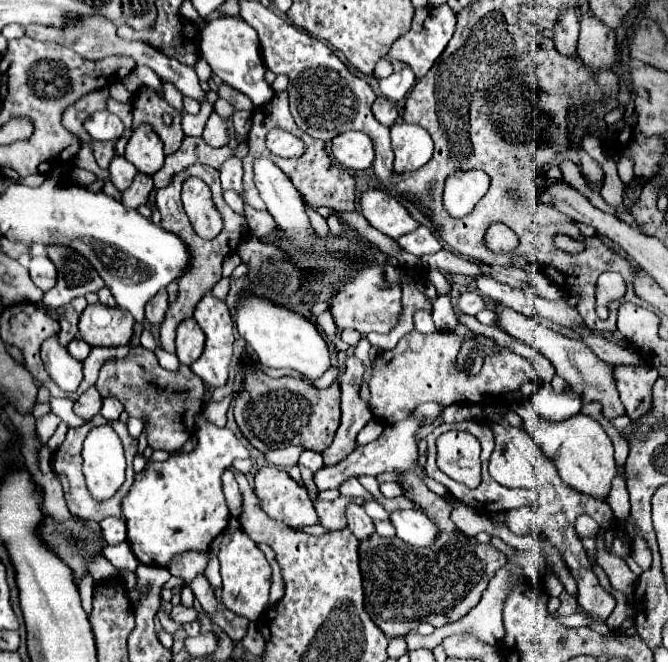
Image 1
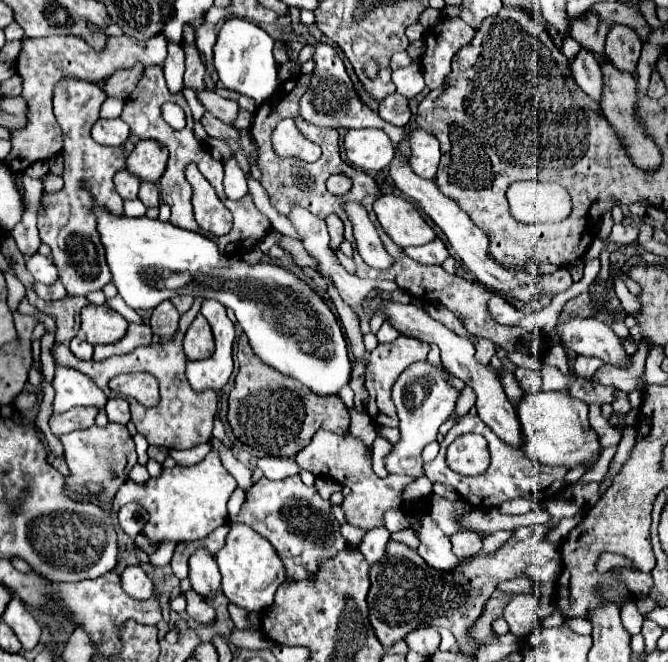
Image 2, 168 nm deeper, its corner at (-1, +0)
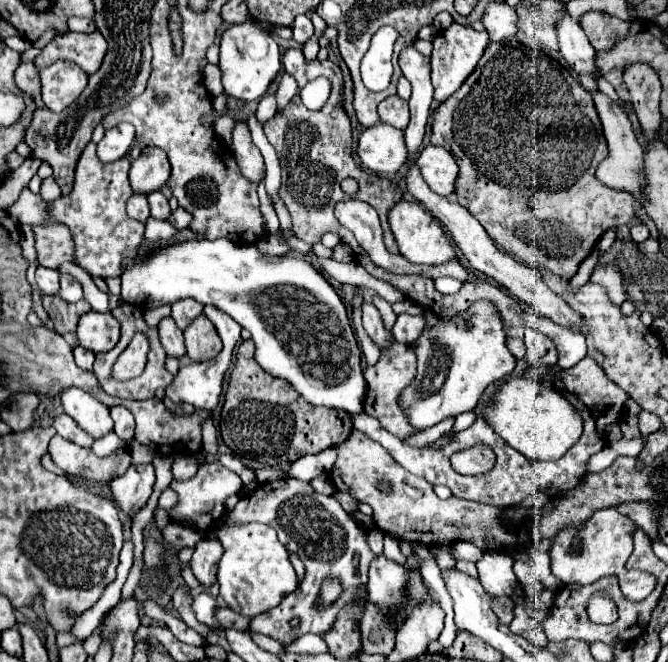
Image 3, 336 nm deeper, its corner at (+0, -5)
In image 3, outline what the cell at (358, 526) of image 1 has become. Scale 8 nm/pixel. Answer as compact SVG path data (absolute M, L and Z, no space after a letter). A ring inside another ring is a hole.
M379 554L369 566L367 592L371 602L395 612L405 602L405 568L385 554Z

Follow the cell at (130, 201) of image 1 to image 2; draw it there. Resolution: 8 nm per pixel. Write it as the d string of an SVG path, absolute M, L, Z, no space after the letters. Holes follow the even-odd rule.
M142 183L138 197L146 207L158 207L160 205L160 191L154 183Z

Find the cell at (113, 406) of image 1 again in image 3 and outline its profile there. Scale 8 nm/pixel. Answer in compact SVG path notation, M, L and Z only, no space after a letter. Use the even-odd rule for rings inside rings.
M113 406L111 408L111 418L115 422L115 434L123 440L131 440L133 438L133 430L135 430L135 418L133 414L125 408L125 406Z

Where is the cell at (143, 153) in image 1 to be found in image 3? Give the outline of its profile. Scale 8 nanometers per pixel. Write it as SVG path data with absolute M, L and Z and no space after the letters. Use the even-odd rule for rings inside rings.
M147 146L141 150L139 158L131 162L129 170L129 182L133 192L139 194L151 194L155 190L161 190L161 186L169 178L169 160L167 154L161 152L159 148Z

